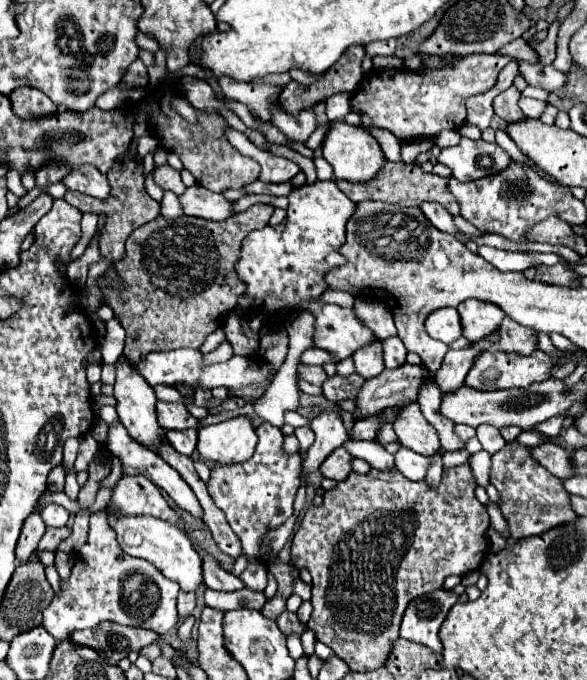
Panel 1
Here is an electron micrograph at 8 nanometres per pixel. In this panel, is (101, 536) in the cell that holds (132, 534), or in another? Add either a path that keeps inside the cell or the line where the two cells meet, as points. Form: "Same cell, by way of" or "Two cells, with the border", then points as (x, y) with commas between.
Two cells, with the border (104, 511), (109, 527), (111, 527), (112, 532), (116, 533), (117, 541), (125, 550), (125, 553), (150, 561), (167, 579), (178, 583), (180, 590)

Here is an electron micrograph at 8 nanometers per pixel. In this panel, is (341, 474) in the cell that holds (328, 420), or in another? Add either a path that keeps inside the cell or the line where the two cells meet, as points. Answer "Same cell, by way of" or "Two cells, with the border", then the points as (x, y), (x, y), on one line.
Two cells, with the border (320, 470), (320, 466), (323, 464), (323, 461), (326, 461), (327, 457), (330, 457), (331, 453), (335, 452), (335, 449), (340, 449), (342, 447)

